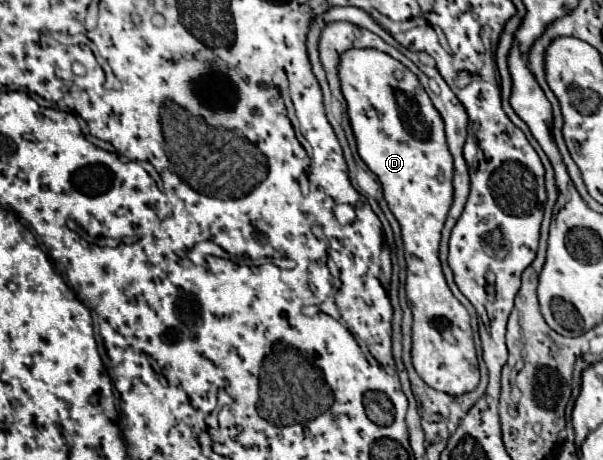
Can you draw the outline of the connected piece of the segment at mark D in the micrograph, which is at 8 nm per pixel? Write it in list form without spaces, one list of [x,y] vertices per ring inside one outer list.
[[[352,49],[340,55],[340,89],[348,105],[348,119],[356,137],[358,155],[368,169],[380,179],[384,199],[400,223],[404,257],[406,257],[406,297],[412,309],[412,363],[416,373],[436,391],[448,395],[462,395],[472,391],[478,381],[478,361],[472,341],[470,315],[464,305],[452,295],[446,285],[440,261],[440,231],[444,227],[448,209],[452,205],[452,155],[446,145],[444,121],[434,109],[428,93],[422,89],[418,77],[400,61],[376,49]]]

